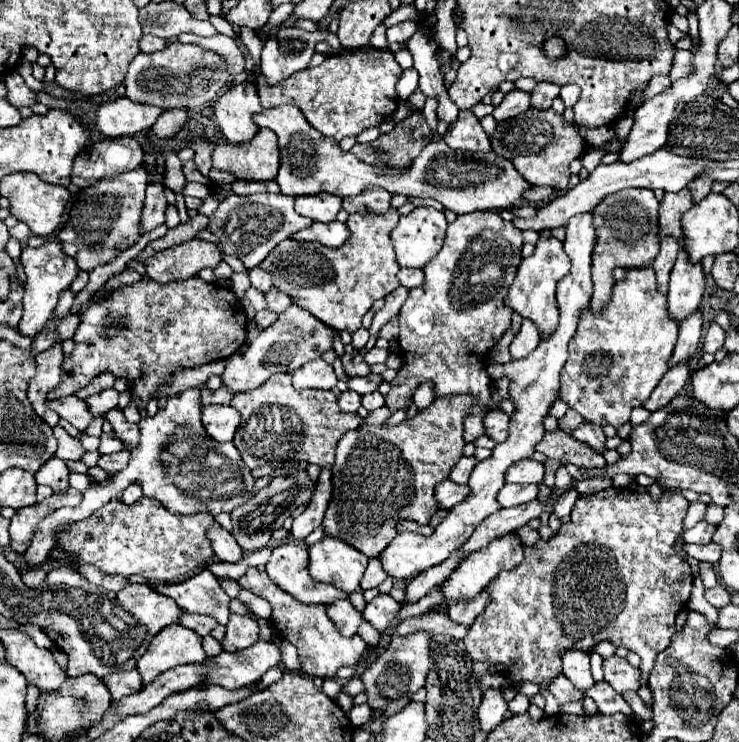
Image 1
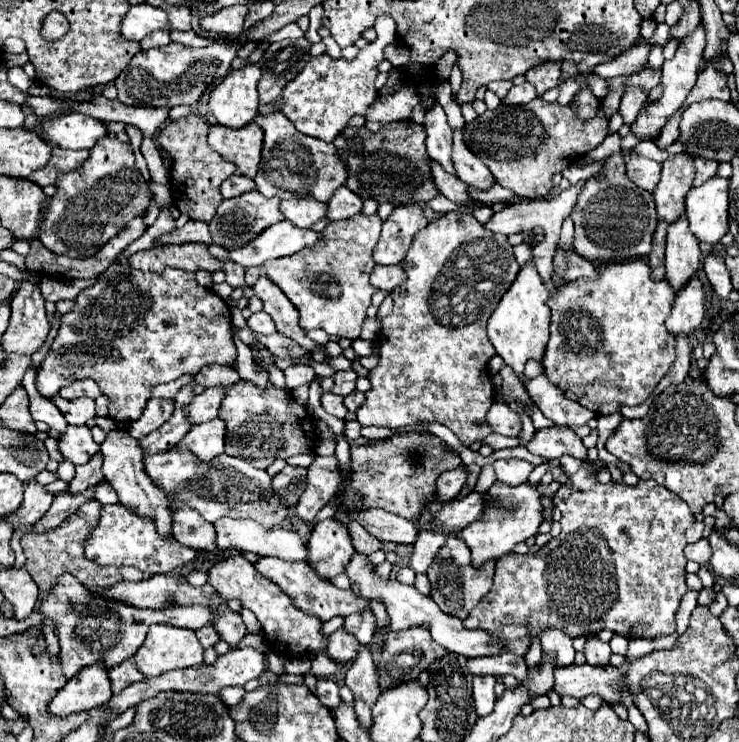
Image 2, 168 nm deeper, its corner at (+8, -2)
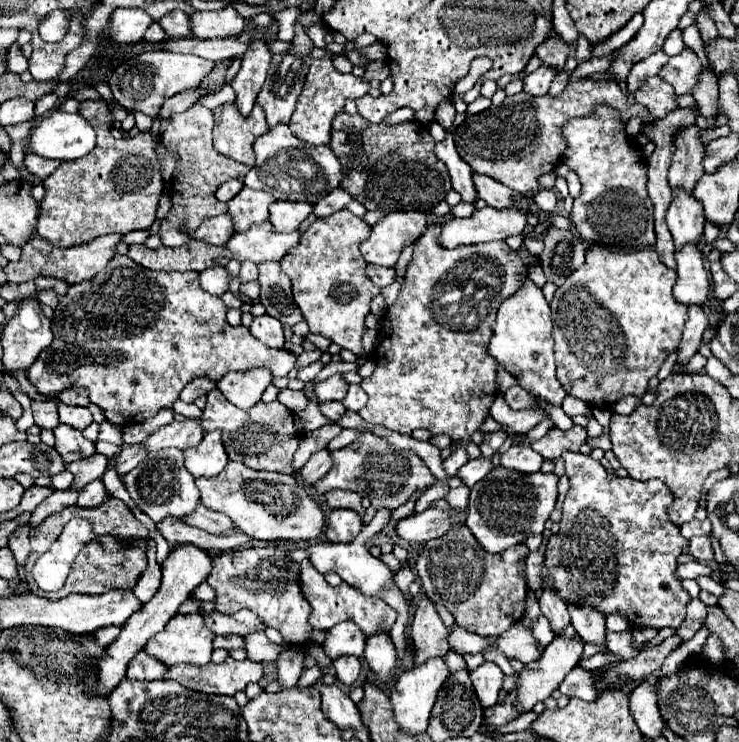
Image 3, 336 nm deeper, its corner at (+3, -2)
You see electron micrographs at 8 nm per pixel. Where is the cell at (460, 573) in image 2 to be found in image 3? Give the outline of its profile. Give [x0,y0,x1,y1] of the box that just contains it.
[415,525,529,637]

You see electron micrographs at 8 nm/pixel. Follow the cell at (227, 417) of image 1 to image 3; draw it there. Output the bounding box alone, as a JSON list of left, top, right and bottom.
[183,431,229,477]

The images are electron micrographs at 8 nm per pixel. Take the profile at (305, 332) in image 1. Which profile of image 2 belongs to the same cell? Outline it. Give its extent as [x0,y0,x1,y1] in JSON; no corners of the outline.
[186,387,224,425]

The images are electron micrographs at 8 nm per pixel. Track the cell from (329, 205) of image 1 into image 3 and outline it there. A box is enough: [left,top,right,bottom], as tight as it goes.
[269,201,313,233]

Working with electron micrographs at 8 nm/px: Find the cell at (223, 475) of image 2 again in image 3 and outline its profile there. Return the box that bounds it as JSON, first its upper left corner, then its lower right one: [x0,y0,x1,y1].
[195,461,325,541]

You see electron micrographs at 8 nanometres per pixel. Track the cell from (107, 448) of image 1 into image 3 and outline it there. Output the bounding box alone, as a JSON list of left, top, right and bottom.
[53,423,95,463]

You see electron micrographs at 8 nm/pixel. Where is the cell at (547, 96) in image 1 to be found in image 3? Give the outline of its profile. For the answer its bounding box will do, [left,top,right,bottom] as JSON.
[537,35,569,71]

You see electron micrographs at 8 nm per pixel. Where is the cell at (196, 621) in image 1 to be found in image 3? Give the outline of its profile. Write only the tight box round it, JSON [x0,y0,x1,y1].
[213,635,243,649]

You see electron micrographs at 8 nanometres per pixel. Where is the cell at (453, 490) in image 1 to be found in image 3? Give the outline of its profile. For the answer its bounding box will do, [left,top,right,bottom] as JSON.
[459,457,491,487]

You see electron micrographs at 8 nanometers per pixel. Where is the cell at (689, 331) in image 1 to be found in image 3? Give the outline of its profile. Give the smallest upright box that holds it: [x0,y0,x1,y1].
[673,245,709,307]

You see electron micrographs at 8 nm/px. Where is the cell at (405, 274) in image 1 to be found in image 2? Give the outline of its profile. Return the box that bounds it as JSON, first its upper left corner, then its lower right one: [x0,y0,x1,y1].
[370,265,404,291]

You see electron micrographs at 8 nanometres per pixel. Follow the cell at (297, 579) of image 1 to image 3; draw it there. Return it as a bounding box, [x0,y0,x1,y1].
[299,559,395,635]

